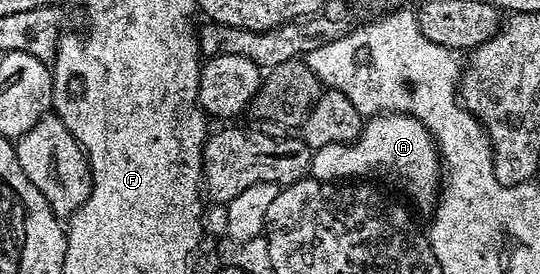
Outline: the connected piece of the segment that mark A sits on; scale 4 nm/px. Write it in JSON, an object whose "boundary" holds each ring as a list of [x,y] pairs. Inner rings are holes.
{"boundary":[[[385,111],[379,115],[369,116],[356,140],[315,150],[312,154],[310,173],[315,180],[325,183],[344,183],[349,179],[368,179],[371,173],[381,173],[384,177],[393,177],[404,188],[406,196],[413,197],[418,204],[428,205],[428,207],[435,206],[438,194],[442,189],[442,158],[436,148],[436,143],[425,125],[409,113]]]}

